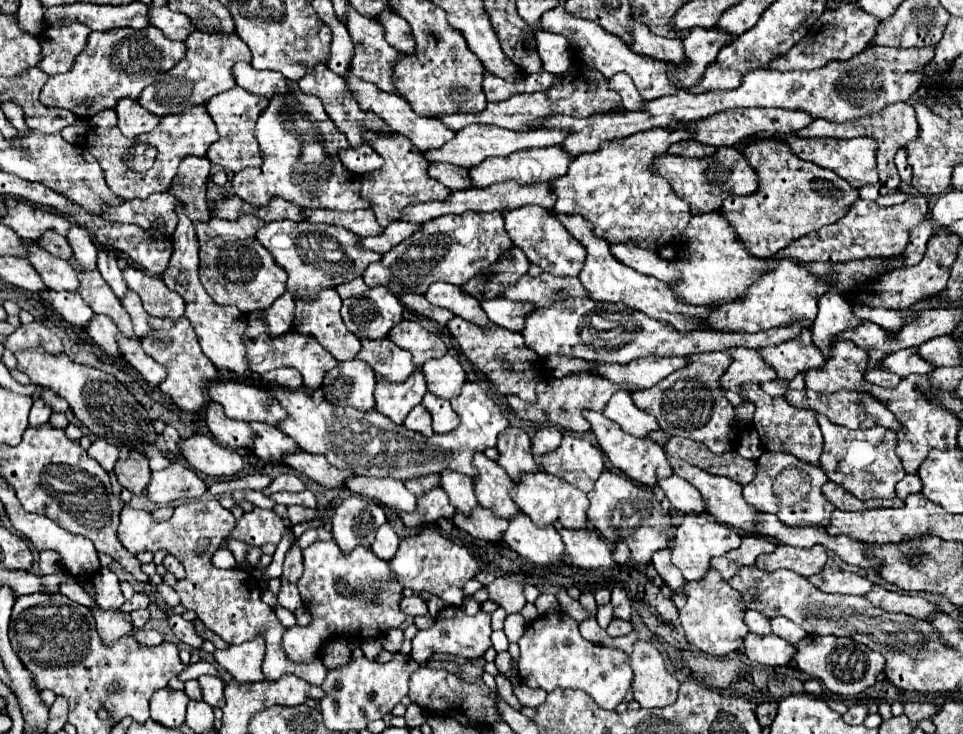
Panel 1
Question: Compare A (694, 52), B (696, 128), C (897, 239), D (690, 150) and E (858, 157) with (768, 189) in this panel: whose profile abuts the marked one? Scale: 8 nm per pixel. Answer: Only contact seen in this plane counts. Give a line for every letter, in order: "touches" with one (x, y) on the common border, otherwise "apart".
A: apart
B: touches (759, 134)
C: touches (818, 228)
D: apart
E: touches (818, 164)

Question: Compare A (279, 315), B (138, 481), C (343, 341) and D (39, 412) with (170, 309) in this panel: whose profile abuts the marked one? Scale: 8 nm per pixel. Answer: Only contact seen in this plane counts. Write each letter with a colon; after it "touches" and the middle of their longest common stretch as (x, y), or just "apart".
A: apart
B: apart
C: apart
D: apart

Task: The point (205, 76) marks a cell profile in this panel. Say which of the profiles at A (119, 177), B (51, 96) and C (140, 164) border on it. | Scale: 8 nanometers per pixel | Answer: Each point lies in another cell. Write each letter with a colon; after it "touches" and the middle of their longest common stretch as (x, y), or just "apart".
A: touches (183, 111)
B: touches (169, 69)
C: apart

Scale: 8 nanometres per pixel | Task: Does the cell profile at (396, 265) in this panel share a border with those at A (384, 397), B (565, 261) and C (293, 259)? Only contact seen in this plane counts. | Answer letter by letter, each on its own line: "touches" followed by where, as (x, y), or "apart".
A: apart
B: touches (507, 230)
C: touches (369, 263)

